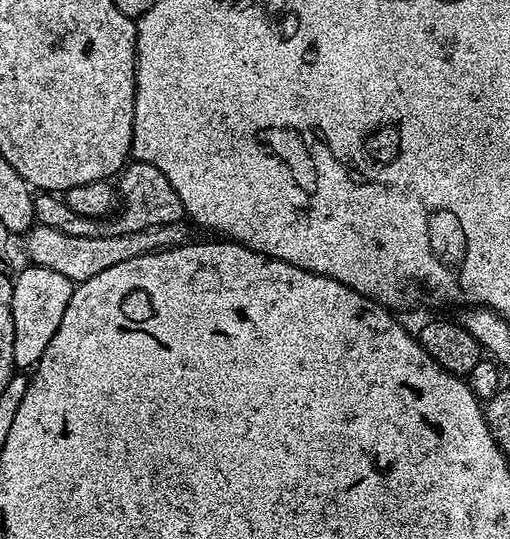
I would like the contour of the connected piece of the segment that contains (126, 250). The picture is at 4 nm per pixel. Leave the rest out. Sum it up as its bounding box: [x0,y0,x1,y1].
[22,220,190,284]

